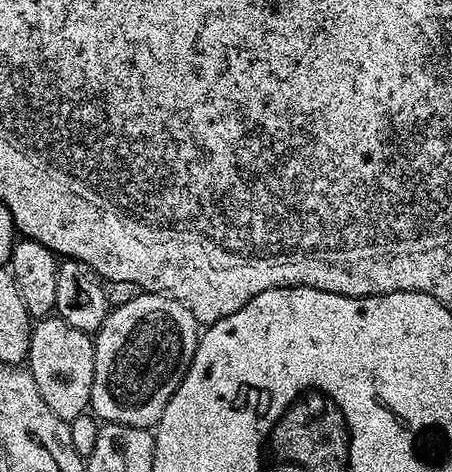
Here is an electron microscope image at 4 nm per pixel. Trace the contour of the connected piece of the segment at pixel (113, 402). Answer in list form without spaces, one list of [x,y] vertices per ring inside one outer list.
[[[141,293],[136,294],[140,296],[132,296],[124,304],[116,305],[109,311],[106,322],[102,322],[102,326],[94,333],[94,343],[96,349],[94,350],[94,386],[92,387],[92,403],[90,405],[91,411],[95,413],[101,421],[108,421],[110,423],[125,424],[126,426],[138,426],[139,428],[147,428],[149,430],[155,429],[156,423],[159,420],[165,419],[166,413],[169,411],[172,399],[174,398],[174,390],[178,390],[180,383],[170,380],[176,376],[170,376],[168,370],[168,362],[184,362],[186,367],[190,366],[190,362],[194,358],[194,350],[196,343],[200,337],[198,325],[194,314],[184,304],[183,300],[178,300],[175,296],[166,296],[163,293]]]

